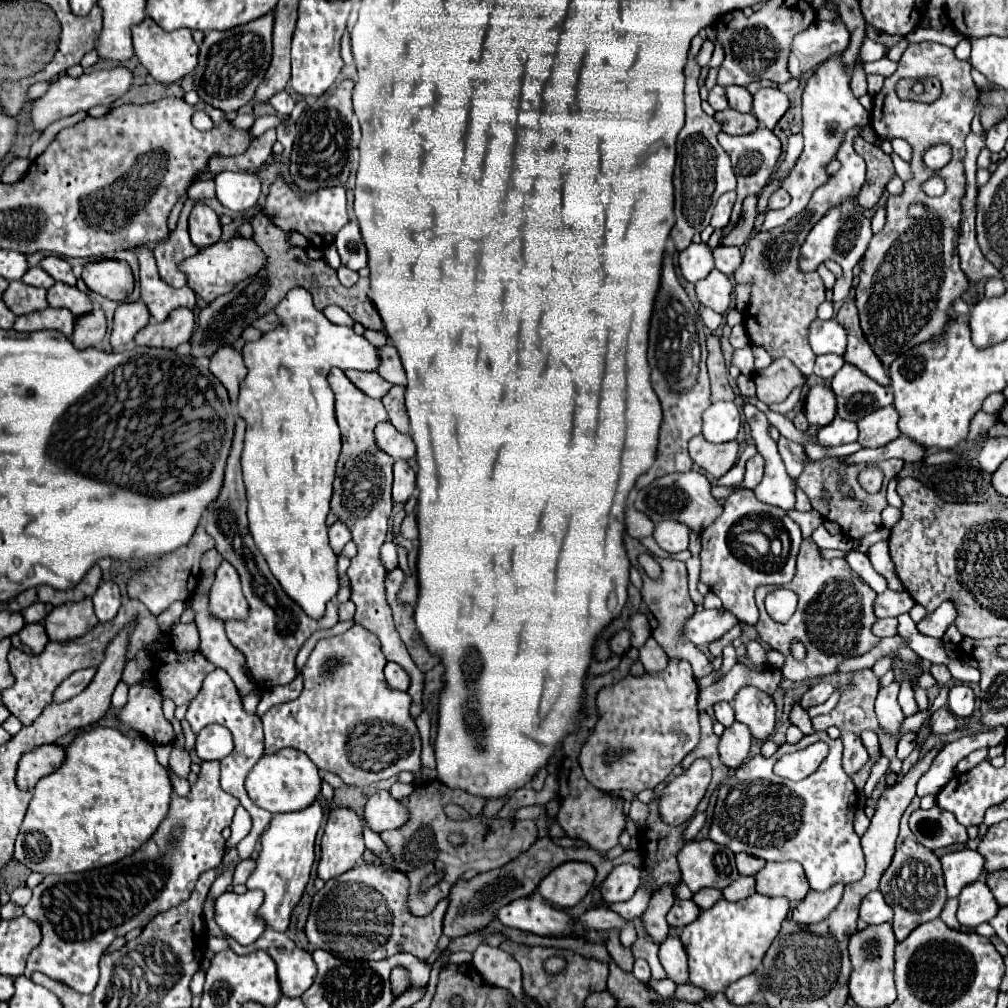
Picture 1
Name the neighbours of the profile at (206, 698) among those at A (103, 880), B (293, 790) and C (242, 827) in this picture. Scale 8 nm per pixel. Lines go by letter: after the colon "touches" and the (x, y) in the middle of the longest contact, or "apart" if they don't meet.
A: touches (229, 793)
B: touches (247, 792)
C: touches (250, 820)

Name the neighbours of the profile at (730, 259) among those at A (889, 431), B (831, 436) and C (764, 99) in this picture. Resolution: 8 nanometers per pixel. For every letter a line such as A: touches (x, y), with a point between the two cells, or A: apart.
A: apart
B: apart
C: apart

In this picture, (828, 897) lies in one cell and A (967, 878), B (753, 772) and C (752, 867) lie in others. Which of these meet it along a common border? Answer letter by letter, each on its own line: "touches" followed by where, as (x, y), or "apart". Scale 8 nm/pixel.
A: apart
B: touches (829, 886)
C: apart

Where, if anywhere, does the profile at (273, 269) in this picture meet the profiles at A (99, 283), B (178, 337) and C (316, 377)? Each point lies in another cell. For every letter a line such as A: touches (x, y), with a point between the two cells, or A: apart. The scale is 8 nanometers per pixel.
A: apart
B: touches (193, 329)
C: touches (307, 291)

